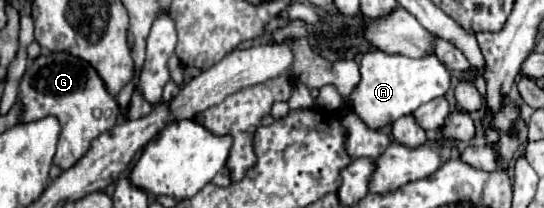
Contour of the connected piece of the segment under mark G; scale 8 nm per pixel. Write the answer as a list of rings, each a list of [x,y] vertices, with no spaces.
[[[68,52],[58,54],[40,54],[30,60],[22,80],[20,80],[20,96],[18,102],[22,106],[20,122],[36,122],[46,116],[56,116],[60,120],[62,132],[58,138],[58,148],[54,156],[54,164],[62,170],[72,168],[88,150],[94,138],[102,132],[110,130],[118,122],[118,104],[106,92],[104,82],[96,74],[96,70]]]

